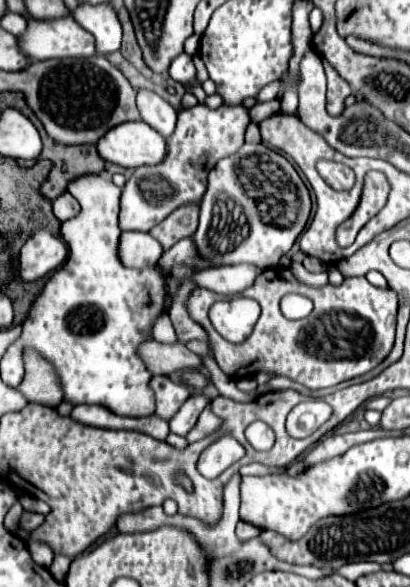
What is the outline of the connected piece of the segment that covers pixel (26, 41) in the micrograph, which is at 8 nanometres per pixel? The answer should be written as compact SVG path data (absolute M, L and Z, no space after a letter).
M63 16L63 18L55 18L55 20L37 20L37 18L29 18L27 20L27 30L17 36L17 46L23 52L23 56L31 58L31 60L49 60L49 58L83 58L83 56L91 56L95 54L95 40L93 36L83 30L73 16Z

